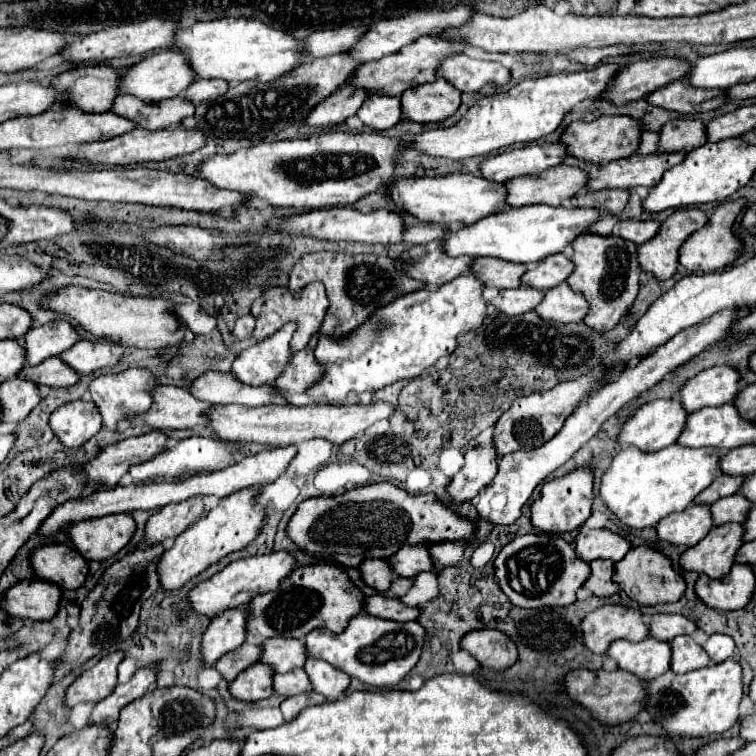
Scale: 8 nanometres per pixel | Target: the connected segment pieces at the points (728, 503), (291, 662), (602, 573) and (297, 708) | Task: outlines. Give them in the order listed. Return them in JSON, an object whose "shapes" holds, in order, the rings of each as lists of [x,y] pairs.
{"shapes":[[[[732,494],[726,498],[720,498],[718,502],[712,504],[712,516],[716,526],[726,524],[726,522],[744,522],[754,508],[752,502],[748,502],[746,496],[742,494]]],[[[272,638],[262,644],[264,652],[260,662],[268,662],[276,672],[290,672],[302,668],[308,654],[302,640],[296,638]]],[[[602,558],[592,560],[590,568],[592,568],[592,574],[584,582],[584,588],[588,588],[594,596],[600,596],[600,598],[606,598],[606,596],[620,592],[618,584],[612,582],[612,572],[614,572],[612,560],[602,560]]],[[[312,692],[312,694],[298,694],[298,696],[290,696],[290,698],[286,698],[286,700],[280,704],[280,708],[282,708],[284,720],[288,722],[288,720],[296,718],[304,708],[308,708],[308,706],[316,706],[316,704],[324,704],[324,702],[326,702],[326,698],[324,698],[322,694]]]]}

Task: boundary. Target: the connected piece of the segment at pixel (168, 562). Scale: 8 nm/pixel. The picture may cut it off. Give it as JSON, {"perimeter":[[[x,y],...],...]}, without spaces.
{"perimeter":[[[238,490],[236,494],[222,498],[220,504],[214,506],[206,516],[202,516],[198,522],[188,526],[180,536],[176,536],[172,548],[164,550],[156,566],[160,588],[164,592],[180,590],[186,582],[196,578],[208,566],[216,564],[230,552],[246,548],[258,536],[264,524],[264,508],[254,504],[254,492],[256,490]]]}

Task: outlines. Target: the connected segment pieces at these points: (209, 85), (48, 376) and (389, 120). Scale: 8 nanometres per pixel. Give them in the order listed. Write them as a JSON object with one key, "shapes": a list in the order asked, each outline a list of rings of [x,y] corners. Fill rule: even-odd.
{"shapes":[[[[196,80],[190,88],[188,88],[188,92],[186,92],[186,98],[190,100],[190,102],[204,102],[204,100],[208,100],[208,98],[216,98],[216,96],[220,96],[220,94],[226,94],[228,92],[228,88],[230,88],[230,82],[226,82],[226,80]]],[[[46,358],[38,366],[26,364],[24,370],[20,370],[18,378],[44,384],[44,386],[52,386],[52,388],[66,388],[78,382],[78,374],[70,366],[64,366],[60,358]]],[[[374,94],[374,96],[366,98],[362,108],[358,110],[358,116],[372,130],[388,130],[388,128],[396,126],[402,118],[400,98],[386,96],[386,94]]]]}

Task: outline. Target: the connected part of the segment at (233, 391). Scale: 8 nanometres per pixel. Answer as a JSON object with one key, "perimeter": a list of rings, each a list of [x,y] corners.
{"perimeter":[[[204,372],[198,376],[192,386],[190,394],[202,402],[208,404],[244,404],[244,406],[262,406],[270,404],[276,398],[276,392],[272,386],[244,386],[242,382],[236,382],[232,374],[224,372]]]}

